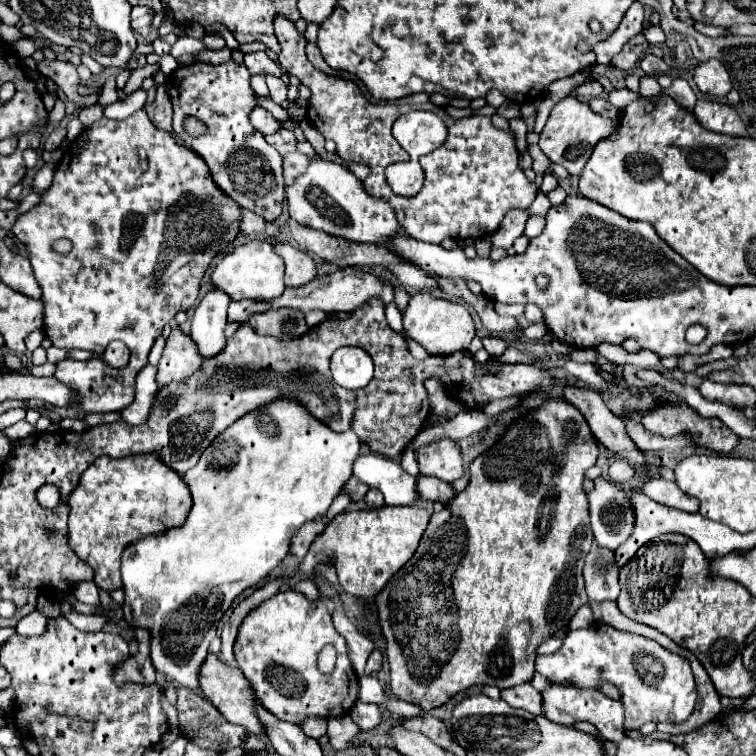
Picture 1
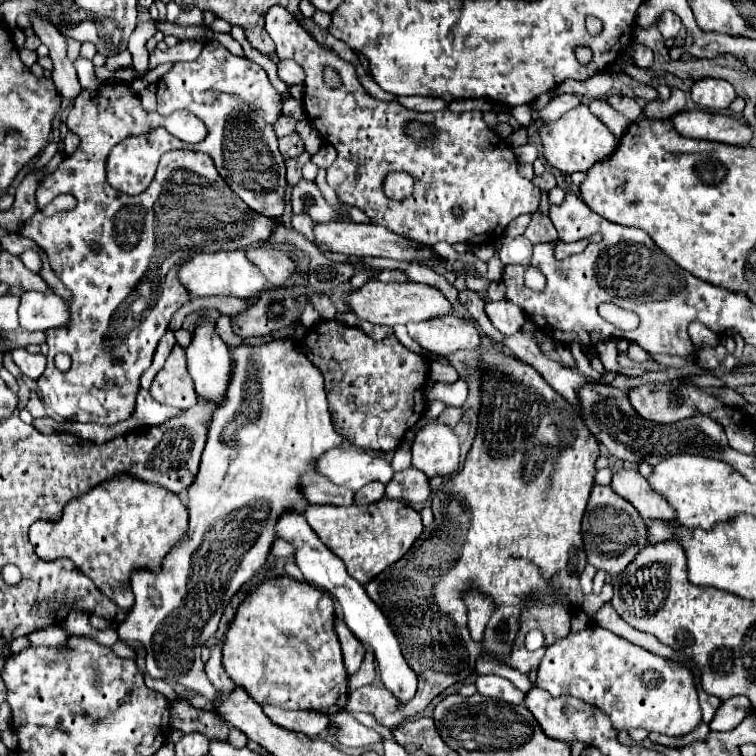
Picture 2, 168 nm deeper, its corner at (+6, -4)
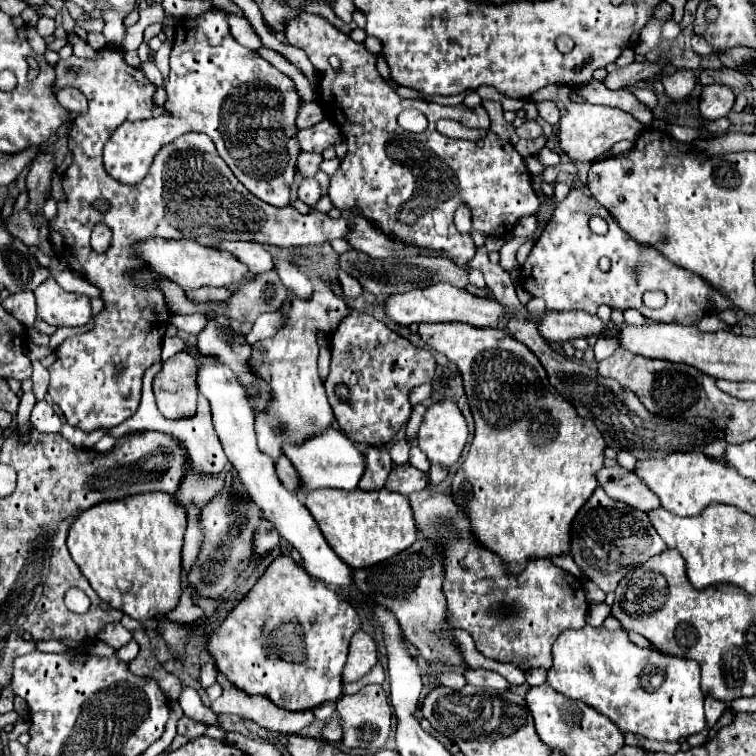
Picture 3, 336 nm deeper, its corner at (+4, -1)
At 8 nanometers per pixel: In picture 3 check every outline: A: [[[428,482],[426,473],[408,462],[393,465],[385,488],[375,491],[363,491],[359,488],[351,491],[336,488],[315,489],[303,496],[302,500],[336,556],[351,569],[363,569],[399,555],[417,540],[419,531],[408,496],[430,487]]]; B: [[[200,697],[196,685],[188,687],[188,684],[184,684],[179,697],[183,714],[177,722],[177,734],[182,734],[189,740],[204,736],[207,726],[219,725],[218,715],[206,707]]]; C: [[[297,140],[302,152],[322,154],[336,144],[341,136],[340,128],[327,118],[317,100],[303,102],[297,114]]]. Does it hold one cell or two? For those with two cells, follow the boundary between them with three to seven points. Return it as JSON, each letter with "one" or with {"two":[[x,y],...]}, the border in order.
{"A":{"two":[[384,488],[396,492],[407,496]]},"B":{"two":[[183,714],[200,720],[207,725]]},"C":{"two":[[326,118],[309,127],[298,130]]}}

